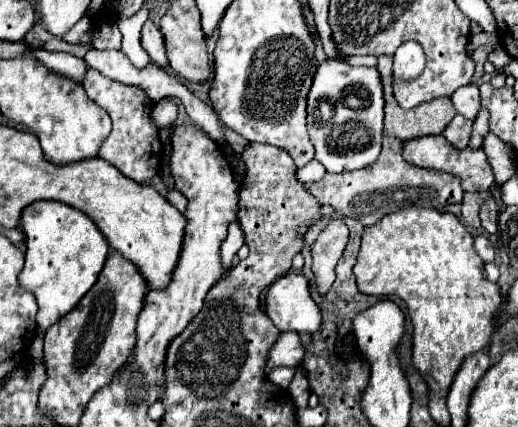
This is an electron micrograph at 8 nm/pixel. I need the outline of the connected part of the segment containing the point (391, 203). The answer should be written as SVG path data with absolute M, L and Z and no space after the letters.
M384 136L384 146L378 160L366 168L342 174L326 174L318 182L308 182L304 188L326 206L342 212L344 216L360 220L364 226L376 224L384 214L396 212L408 206L422 206L422 208L436 208L462 202L464 190L452 174L438 172L438 170L424 170L406 164L402 158L402 140Z

